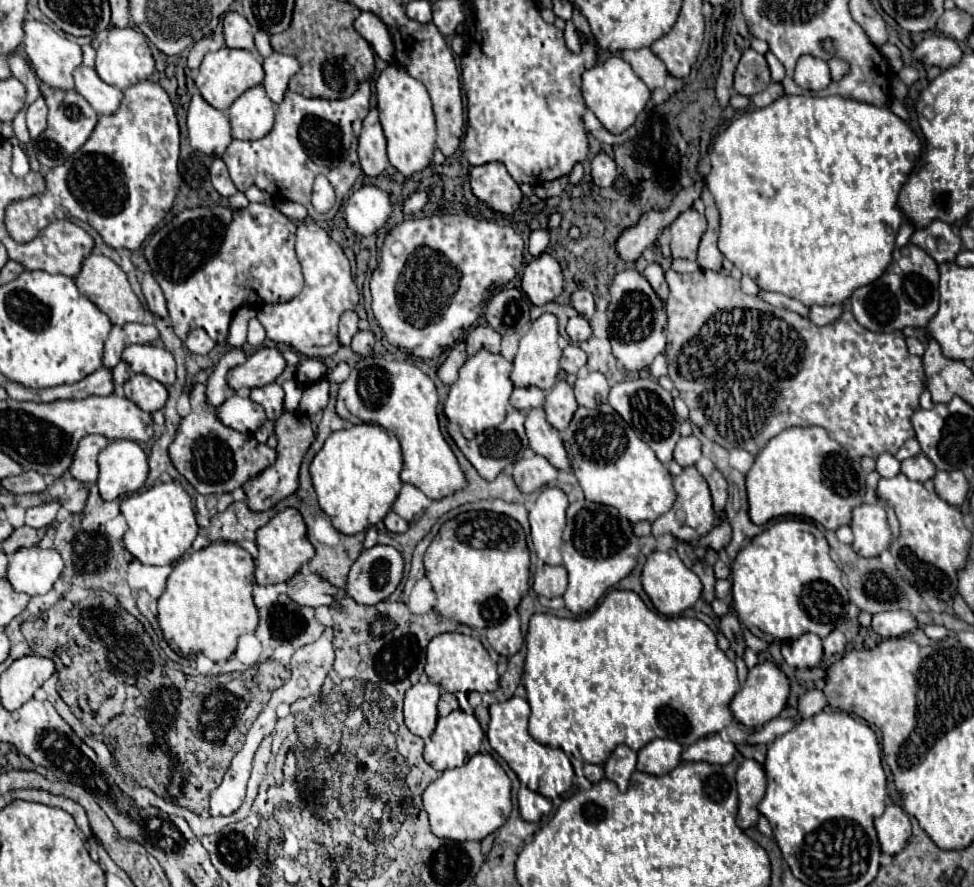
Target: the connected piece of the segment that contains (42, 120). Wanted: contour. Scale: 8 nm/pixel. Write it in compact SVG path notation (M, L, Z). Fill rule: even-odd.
M38 98L34 104L28 106L26 124L28 124L32 140L36 140L44 132L44 128L46 128L46 114L48 114L48 108L44 104L44 98Z

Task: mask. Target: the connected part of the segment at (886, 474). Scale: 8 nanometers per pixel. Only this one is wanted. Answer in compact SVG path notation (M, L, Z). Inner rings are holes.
M884 452L884 454L880 454L878 460L876 460L876 472L878 472L882 478L894 478L894 476L900 472L900 462L898 462L892 454Z

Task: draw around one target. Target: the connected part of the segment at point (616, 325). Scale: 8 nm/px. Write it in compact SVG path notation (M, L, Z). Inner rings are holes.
M638 270L618 272L610 284L610 304L606 310L612 354L626 370L642 370L664 352L666 346L666 306Z

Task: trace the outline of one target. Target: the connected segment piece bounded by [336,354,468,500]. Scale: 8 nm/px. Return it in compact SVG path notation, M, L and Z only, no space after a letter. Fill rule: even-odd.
M382 356L362 358L350 372L348 380L340 384L336 412L346 420L346 408L362 422L378 424L394 432L404 454L402 482L420 488L430 500L440 500L468 486L468 480L444 440L438 424L438 396L434 382L414 364L386 360Z

